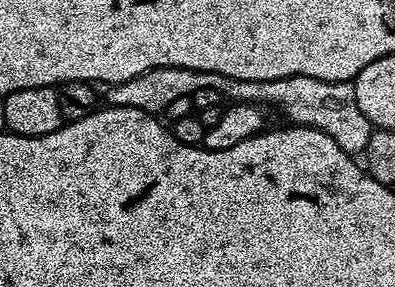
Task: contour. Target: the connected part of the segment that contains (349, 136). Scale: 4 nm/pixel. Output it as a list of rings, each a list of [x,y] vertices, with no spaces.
[[[160,66],[154,70],[143,72],[139,76],[135,76],[135,80],[123,80],[122,82],[114,82],[108,87],[109,90],[105,94],[105,102],[111,106],[119,108],[139,108],[143,112],[154,116],[164,115],[167,104],[171,104],[174,100],[180,100],[182,96],[192,98],[195,92],[199,92],[199,88],[215,88],[230,103],[251,102],[262,108],[270,108],[269,106],[278,106],[283,113],[286,114],[288,121],[294,126],[306,126],[307,128],[315,128],[319,132],[323,132],[327,136],[331,136],[331,140],[335,140],[335,144],[339,144],[339,148],[343,148],[343,152],[354,156],[361,156],[367,148],[367,140],[371,139],[371,134],[375,129],[373,123],[367,120],[367,116],[363,116],[363,112],[359,109],[359,100],[355,100],[355,88],[352,82],[328,82],[327,80],[315,80],[311,76],[291,76],[290,78],[280,78],[279,80],[267,80],[266,82],[252,82],[251,80],[235,80],[228,78],[222,74],[212,74],[211,72],[203,72],[202,70],[192,70],[191,68],[175,68],[174,66]]]

